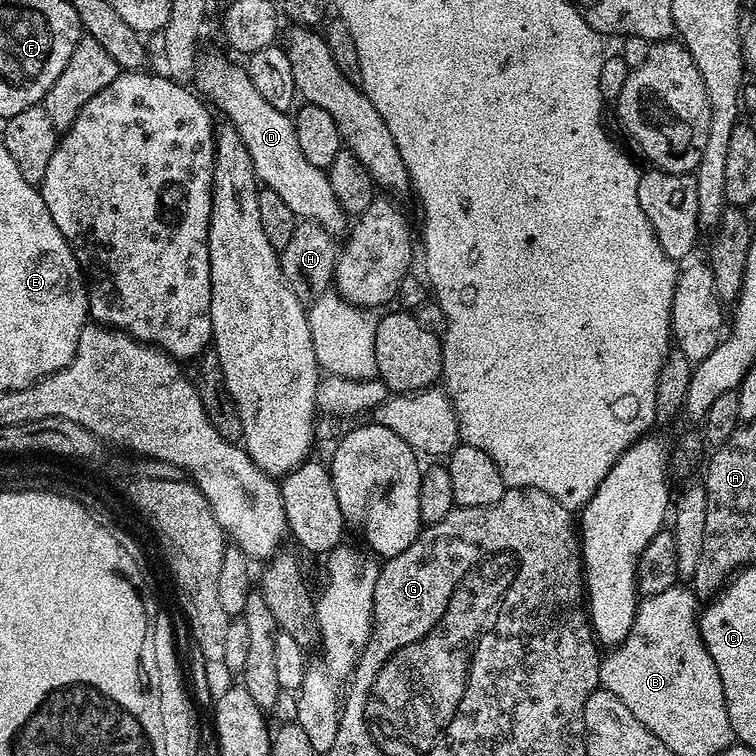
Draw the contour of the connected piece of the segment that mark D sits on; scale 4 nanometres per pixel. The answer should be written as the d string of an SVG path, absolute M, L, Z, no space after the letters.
M216 52L201 55L196 61L194 88L209 105L220 107L228 115L227 123L238 130L246 150L250 150L250 162L254 162L257 181L263 187L274 190L300 220L313 220L333 234L345 231L346 213L338 206L334 190L330 190L327 171L310 166L306 154L302 154L302 146L298 146L295 119L288 112L274 110L258 94L254 82L250 82L247 67L240 65L239 68Z

